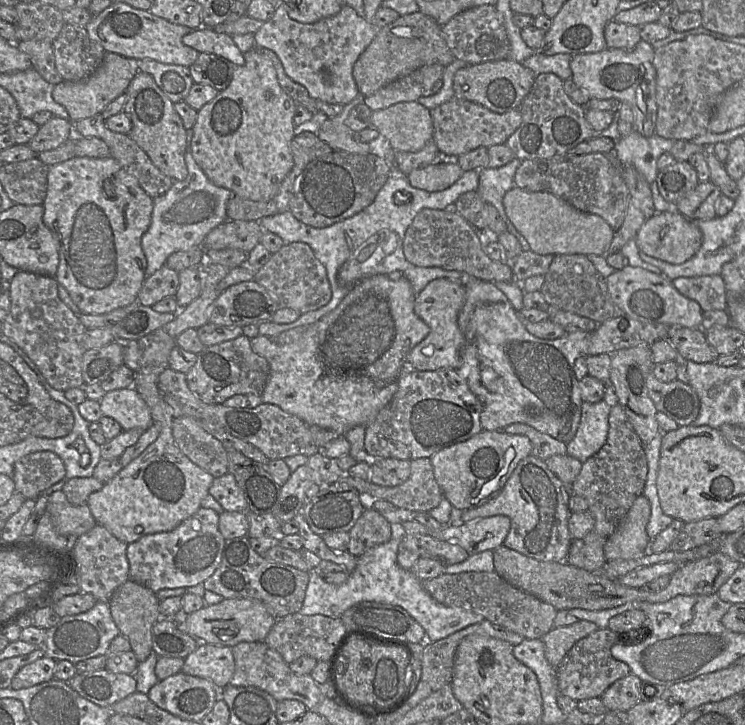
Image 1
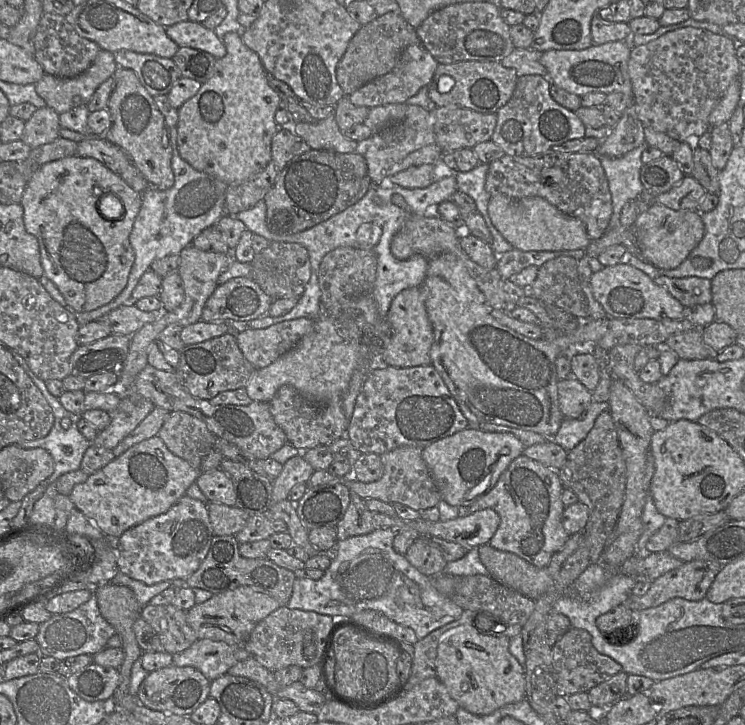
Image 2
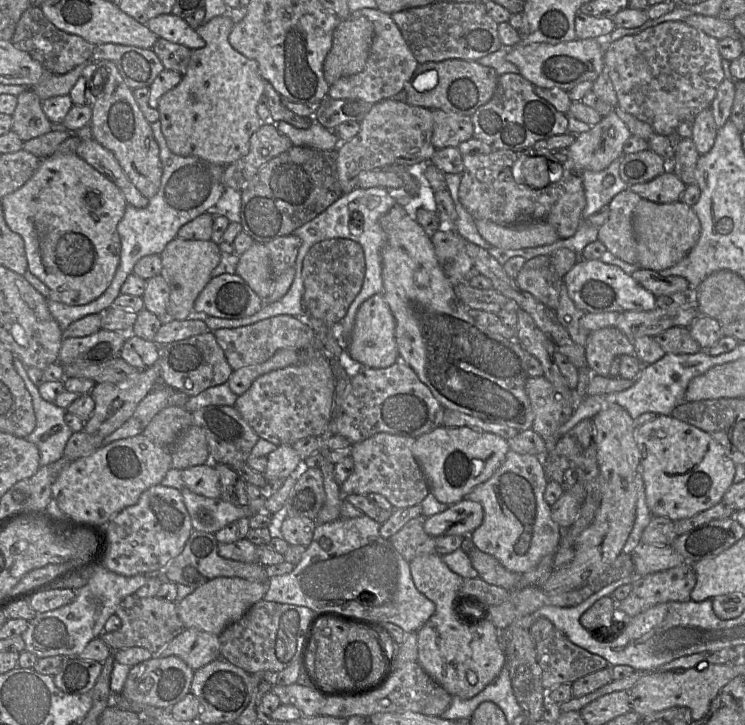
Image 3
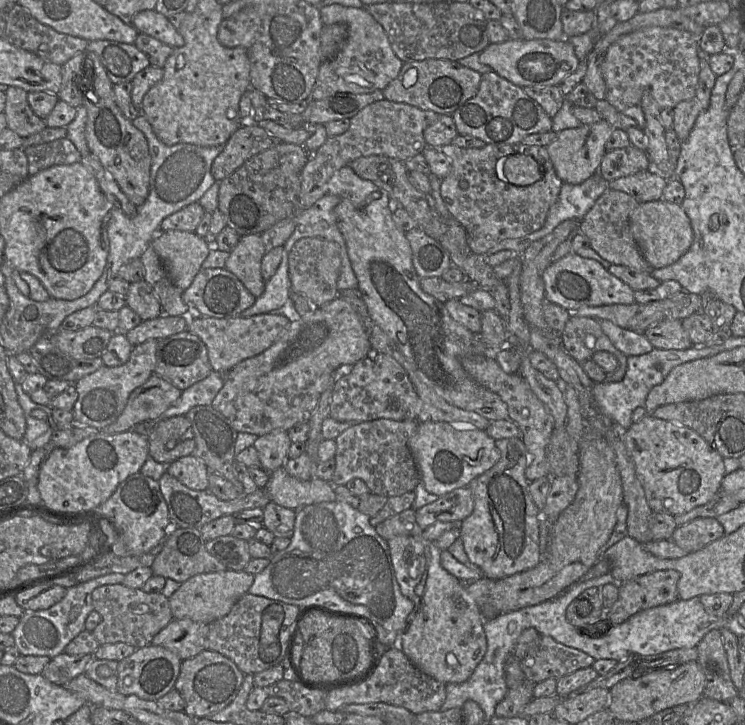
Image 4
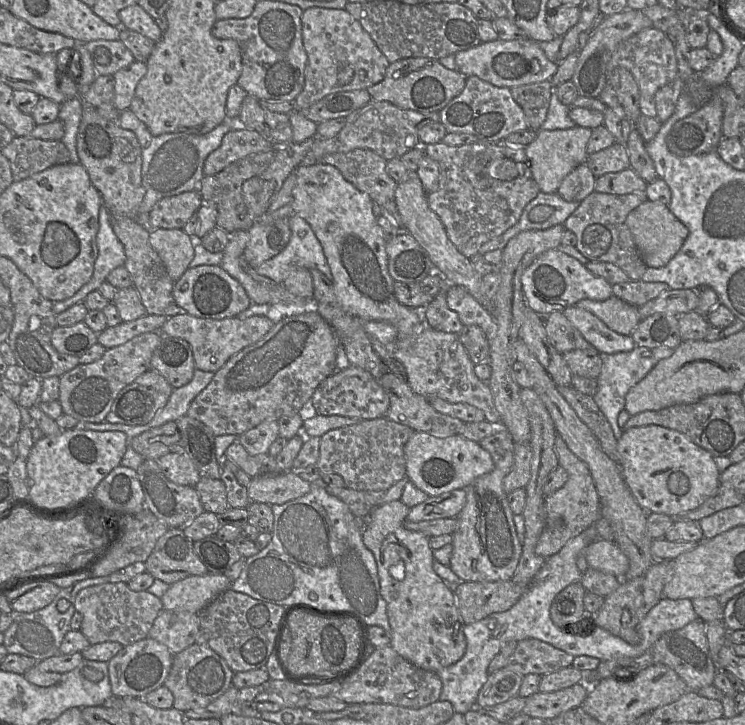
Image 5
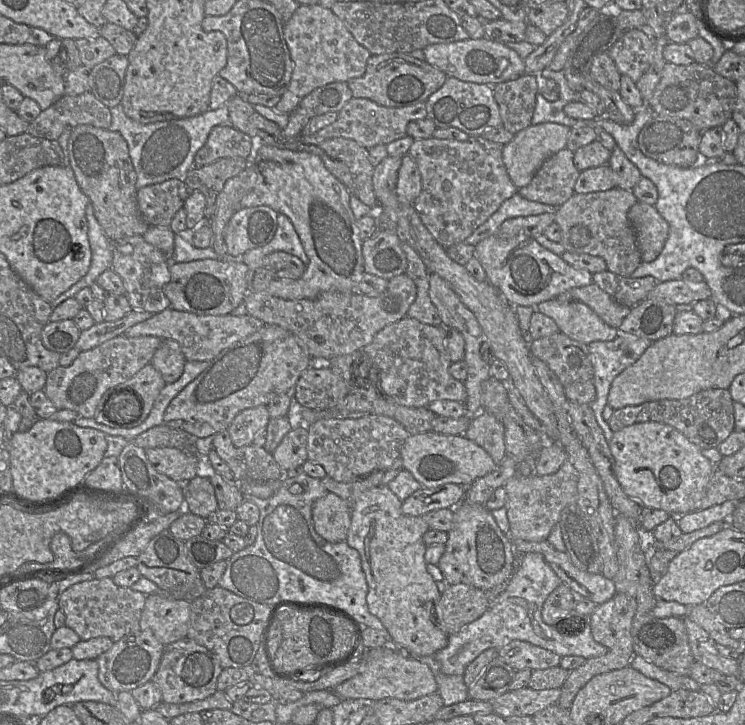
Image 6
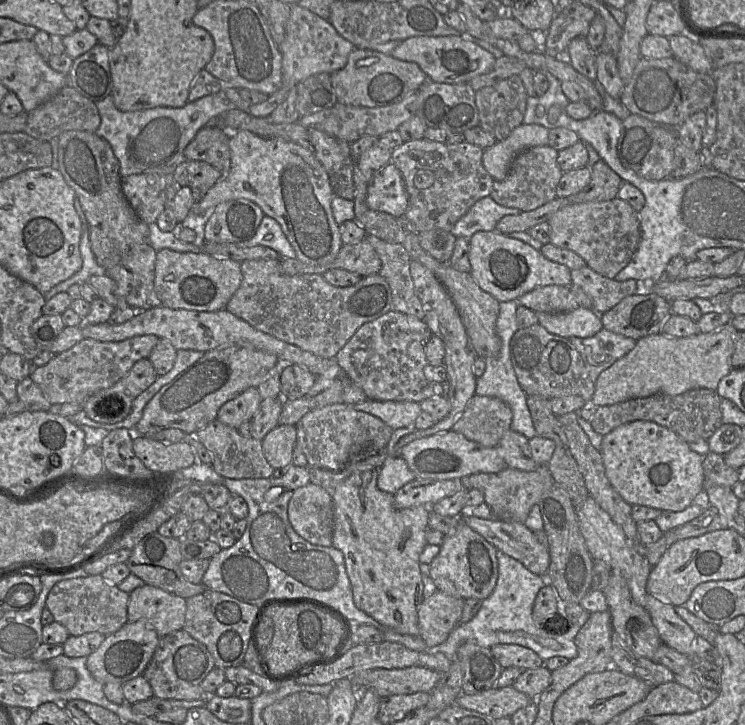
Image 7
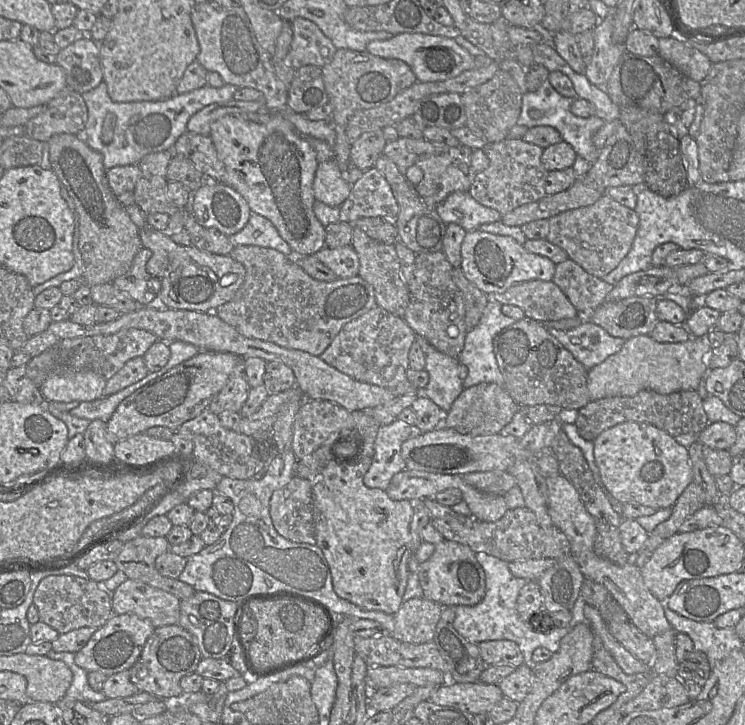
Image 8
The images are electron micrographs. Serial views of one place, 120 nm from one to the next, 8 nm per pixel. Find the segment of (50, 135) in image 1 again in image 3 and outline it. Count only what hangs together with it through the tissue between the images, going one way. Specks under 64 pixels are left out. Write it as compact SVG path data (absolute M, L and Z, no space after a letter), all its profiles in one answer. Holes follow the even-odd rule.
M27 89L17 95L17 106L12 114L12 131L23 141L42 136L52 130L41 106L41 99Z

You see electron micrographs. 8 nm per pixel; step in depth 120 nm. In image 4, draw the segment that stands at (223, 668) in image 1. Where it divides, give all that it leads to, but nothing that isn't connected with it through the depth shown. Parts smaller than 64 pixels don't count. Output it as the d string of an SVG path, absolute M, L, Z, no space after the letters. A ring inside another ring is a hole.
M173 619L155 635L151 644L169 649L183 661L207 649L208 632L207 624L191 619Z

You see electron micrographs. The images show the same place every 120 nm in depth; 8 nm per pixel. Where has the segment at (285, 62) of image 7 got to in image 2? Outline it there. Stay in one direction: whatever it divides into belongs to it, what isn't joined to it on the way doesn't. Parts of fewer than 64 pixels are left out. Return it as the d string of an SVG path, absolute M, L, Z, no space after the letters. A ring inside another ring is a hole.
M421 43L409 45L403 50L397 64L390 72L371 80L352 94L344 97L347 97L355 105L369 108L406 103L409 98L432 81L438 65L439 63Z

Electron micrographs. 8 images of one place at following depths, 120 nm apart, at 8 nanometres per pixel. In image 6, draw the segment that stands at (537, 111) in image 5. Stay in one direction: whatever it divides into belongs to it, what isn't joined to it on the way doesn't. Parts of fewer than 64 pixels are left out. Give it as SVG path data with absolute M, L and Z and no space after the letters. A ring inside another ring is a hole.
M535 74L495 84L493 96L499 107L501 127L515 135L531 126L538 92L538 75Z

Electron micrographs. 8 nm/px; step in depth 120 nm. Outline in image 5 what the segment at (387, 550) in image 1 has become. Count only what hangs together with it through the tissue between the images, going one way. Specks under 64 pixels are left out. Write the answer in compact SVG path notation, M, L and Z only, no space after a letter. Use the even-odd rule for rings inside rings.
M321 480L311 483L310 491L299 498L279 505L271 505L274 521L271 541L254 556L245 559L243 569L230 589L261 602L292 607L310 604L331 612L354 612L370 626L391 632L387 604L381 595L377 563L373 553L363 542L365 520L355 516L349 507L329 494Z

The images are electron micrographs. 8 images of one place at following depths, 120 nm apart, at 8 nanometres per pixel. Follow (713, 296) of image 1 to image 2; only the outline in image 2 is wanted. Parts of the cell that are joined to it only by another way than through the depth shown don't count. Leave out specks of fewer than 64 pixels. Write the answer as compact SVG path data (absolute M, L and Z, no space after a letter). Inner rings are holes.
M663 275L653 281L665 288L685 307L711 303L711 280L699 277L669 278Z

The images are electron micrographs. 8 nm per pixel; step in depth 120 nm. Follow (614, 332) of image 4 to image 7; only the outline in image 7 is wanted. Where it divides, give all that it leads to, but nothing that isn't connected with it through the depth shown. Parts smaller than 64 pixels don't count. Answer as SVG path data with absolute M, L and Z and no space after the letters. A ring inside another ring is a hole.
M580 307L569 312L537 312L539 323L550 333L563 338L588 338L603 329L601 315Z

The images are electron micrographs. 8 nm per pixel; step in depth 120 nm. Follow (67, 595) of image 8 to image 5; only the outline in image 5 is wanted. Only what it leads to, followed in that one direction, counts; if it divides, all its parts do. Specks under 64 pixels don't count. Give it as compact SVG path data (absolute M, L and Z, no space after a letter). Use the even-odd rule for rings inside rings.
M104 583L82 589L74 602L75 612L82 615L80 632L91 645L118 642L128 646L148 637L148 633L163 610L161 600L148 591L132 591L127 583Z

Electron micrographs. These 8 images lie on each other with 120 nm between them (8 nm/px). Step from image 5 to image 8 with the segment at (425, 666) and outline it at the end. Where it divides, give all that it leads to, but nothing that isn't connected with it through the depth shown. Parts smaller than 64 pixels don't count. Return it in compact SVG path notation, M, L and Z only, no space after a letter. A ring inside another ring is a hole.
M359 440L352 452L346 450L345 463L331 460L311 481L313 513L315 521L315 544L323 551L332 576L334 592L342 599L364 610L381 611L394 615L402 605L403 595L410 575L408 562L414 554L410 535L410 523L416 504L408 500L393 500L379 488L369 488L363 478L372 458L362 455Z

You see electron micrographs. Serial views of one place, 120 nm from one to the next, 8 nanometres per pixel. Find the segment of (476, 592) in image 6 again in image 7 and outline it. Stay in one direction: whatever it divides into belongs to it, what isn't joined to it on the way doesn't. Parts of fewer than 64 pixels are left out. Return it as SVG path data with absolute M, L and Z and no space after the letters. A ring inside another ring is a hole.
M436 591L418 607L419 637L429 649L445 642L459 624L465 600Z

